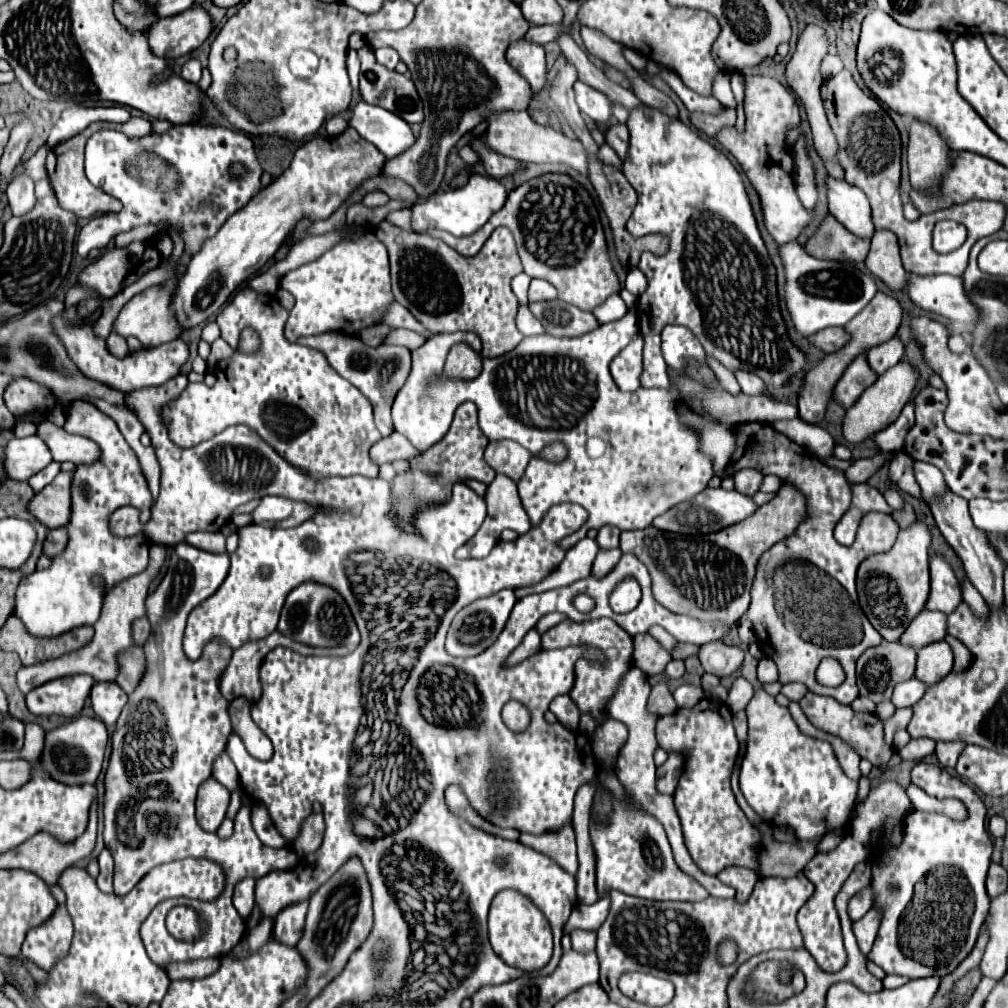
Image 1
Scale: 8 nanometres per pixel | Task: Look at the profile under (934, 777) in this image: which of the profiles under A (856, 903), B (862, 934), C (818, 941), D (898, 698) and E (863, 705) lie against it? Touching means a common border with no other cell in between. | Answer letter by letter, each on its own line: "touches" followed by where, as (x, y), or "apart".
A: touches (874, 894)
B: touches (878, 928)
C: touches (908, 814)
D: apart
E: apart

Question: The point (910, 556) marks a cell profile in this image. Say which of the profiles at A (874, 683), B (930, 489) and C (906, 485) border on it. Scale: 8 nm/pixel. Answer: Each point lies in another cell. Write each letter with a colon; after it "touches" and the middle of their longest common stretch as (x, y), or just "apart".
A: touches (890, 640)
B: apart
C: apart

